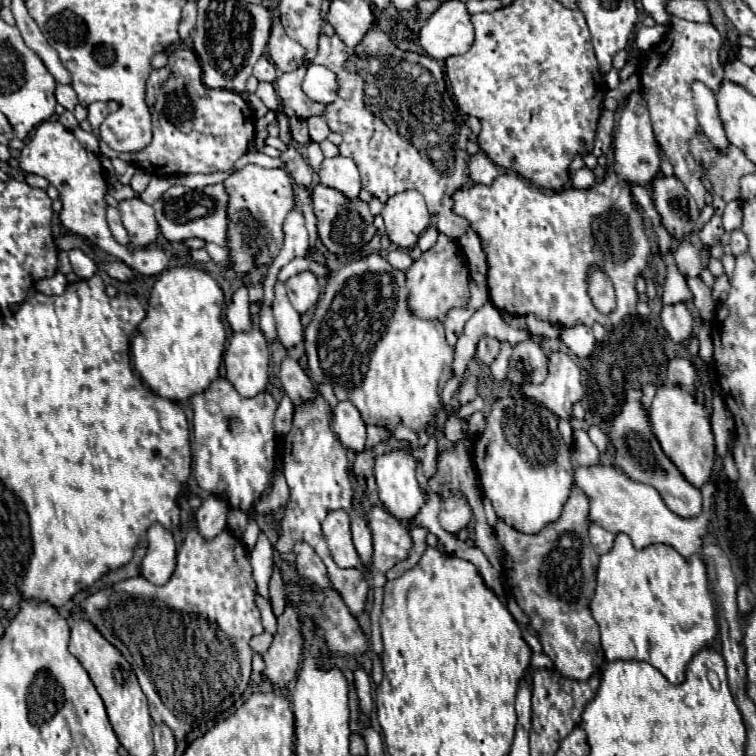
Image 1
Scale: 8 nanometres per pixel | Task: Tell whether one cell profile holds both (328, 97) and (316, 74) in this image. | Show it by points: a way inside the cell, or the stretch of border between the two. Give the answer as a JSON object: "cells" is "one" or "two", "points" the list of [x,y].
{"cells":"one","points":[[317,86]]}

